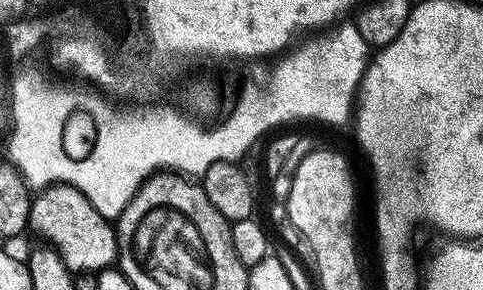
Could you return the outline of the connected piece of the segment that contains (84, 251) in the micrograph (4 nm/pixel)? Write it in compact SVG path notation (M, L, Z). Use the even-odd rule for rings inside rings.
M57 183L32 196L29 220L63 257L67 269L74 273L100 273L114 266L117 254L117 233L114 224L77 188Z

